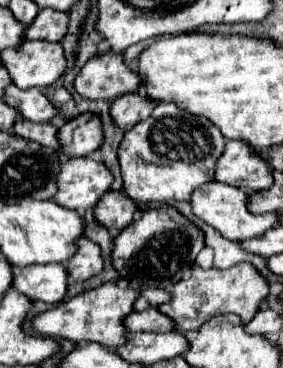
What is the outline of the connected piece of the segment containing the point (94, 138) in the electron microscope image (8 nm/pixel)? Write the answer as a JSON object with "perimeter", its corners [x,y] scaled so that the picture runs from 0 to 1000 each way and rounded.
{"perimeter":[[[283,307],[261,323],[240,323],[212,351],[212,394],[254,427],[297,427],[353,405],[367,389],[360,323],[339,307]]]}

